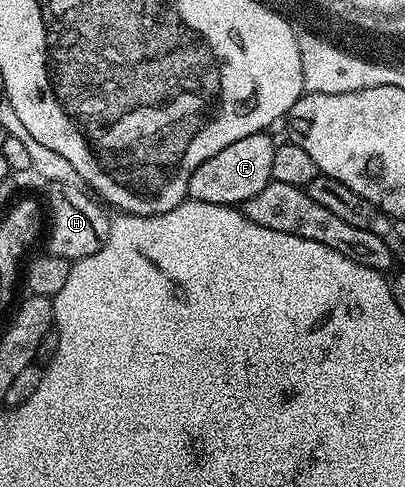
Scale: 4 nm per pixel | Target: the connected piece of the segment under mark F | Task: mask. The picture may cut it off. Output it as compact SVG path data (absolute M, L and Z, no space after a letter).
M257 131L252 133L252 137L232 141L232 145L220 149L216 157L208 157L208 161L204 161L204 165L192 173L192 181L188 181L189 198L232 207L248 201L248 197L256 197L264 185L272 182L272 153L275 146L276 139L266 131Z

